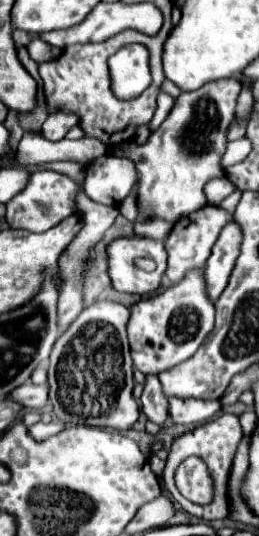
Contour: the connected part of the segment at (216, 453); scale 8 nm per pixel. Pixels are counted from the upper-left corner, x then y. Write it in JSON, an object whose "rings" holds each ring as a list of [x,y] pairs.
{"rings":[[[222,414],[220,418],[204,424],[204,426],[198,426],[190,432],[184,432],[182,436],[174,438],[172,446],[170,446],[170,456],[166,458],[166,466],[164,468],[176,468],[180,464],[182,458],[186,456],[198,456],[206,462],[208,470],[210,470],[210,476],[212,476],[212,482],[214,482],[214,498],[210,504],[206,506],[200,506],[200,504],[194,504],[190,500],[186,500],[180,492],[176,498],[176,502],[182,506],[182,510],[186,510],[188,514],[196,516],[196,518],[202,518],[202,520],[220,520],[226,516],[226,500],[224,500],[224,488],[228,484],[228,468],[232,466],[232,458],[236,454],[236,448],[242,440],[242,428],[240,428],[240,422],[234,414]]]}

